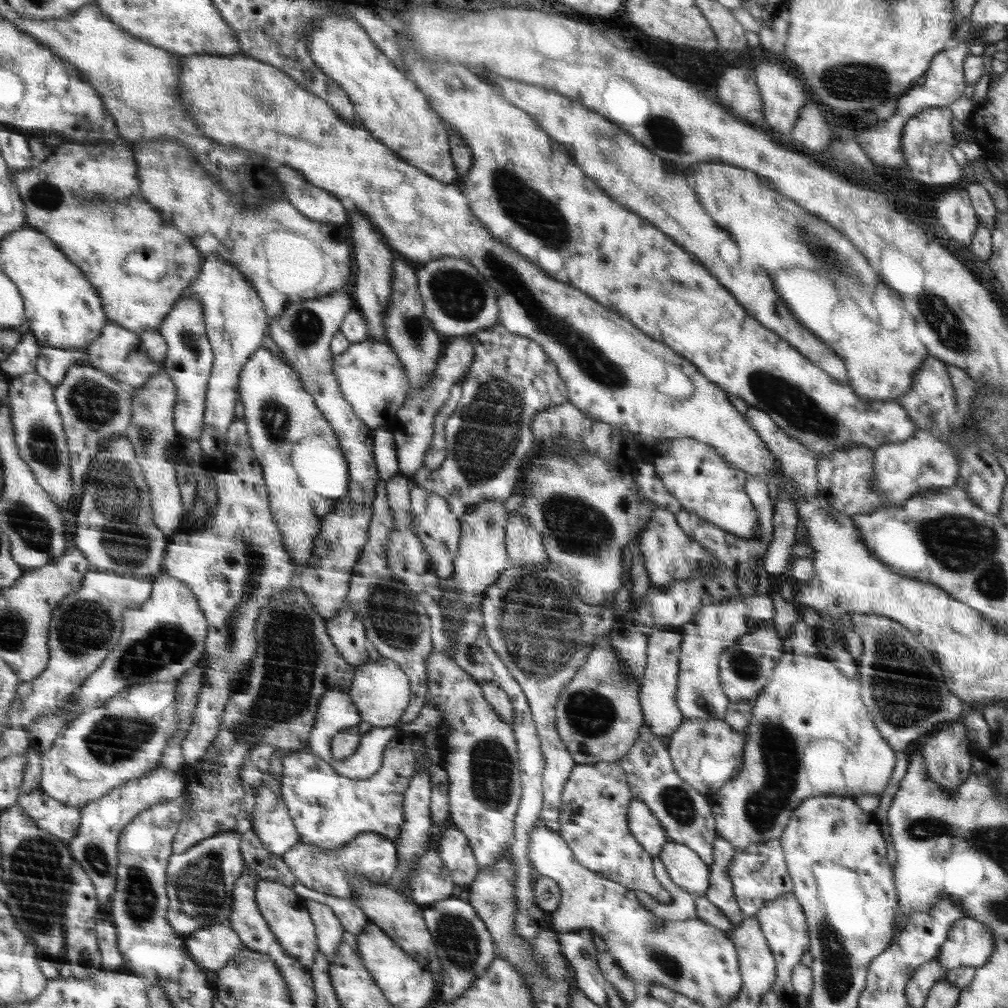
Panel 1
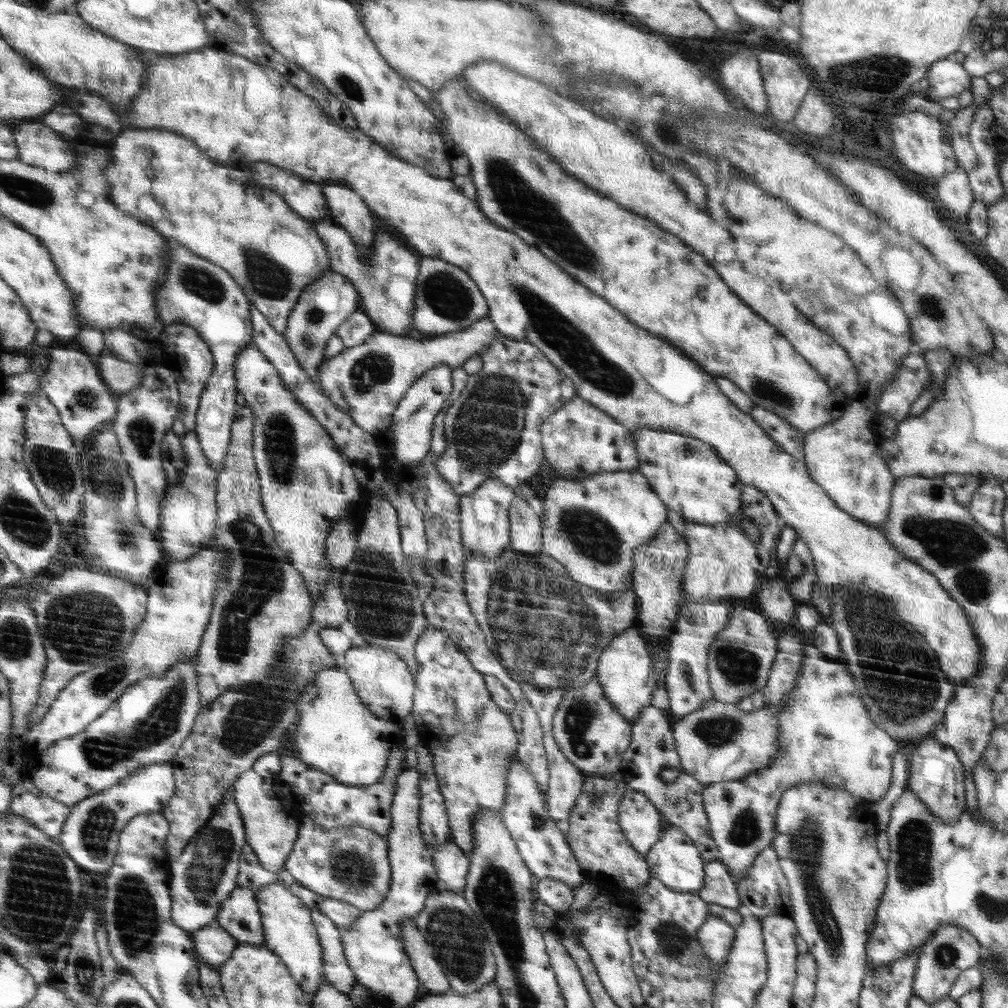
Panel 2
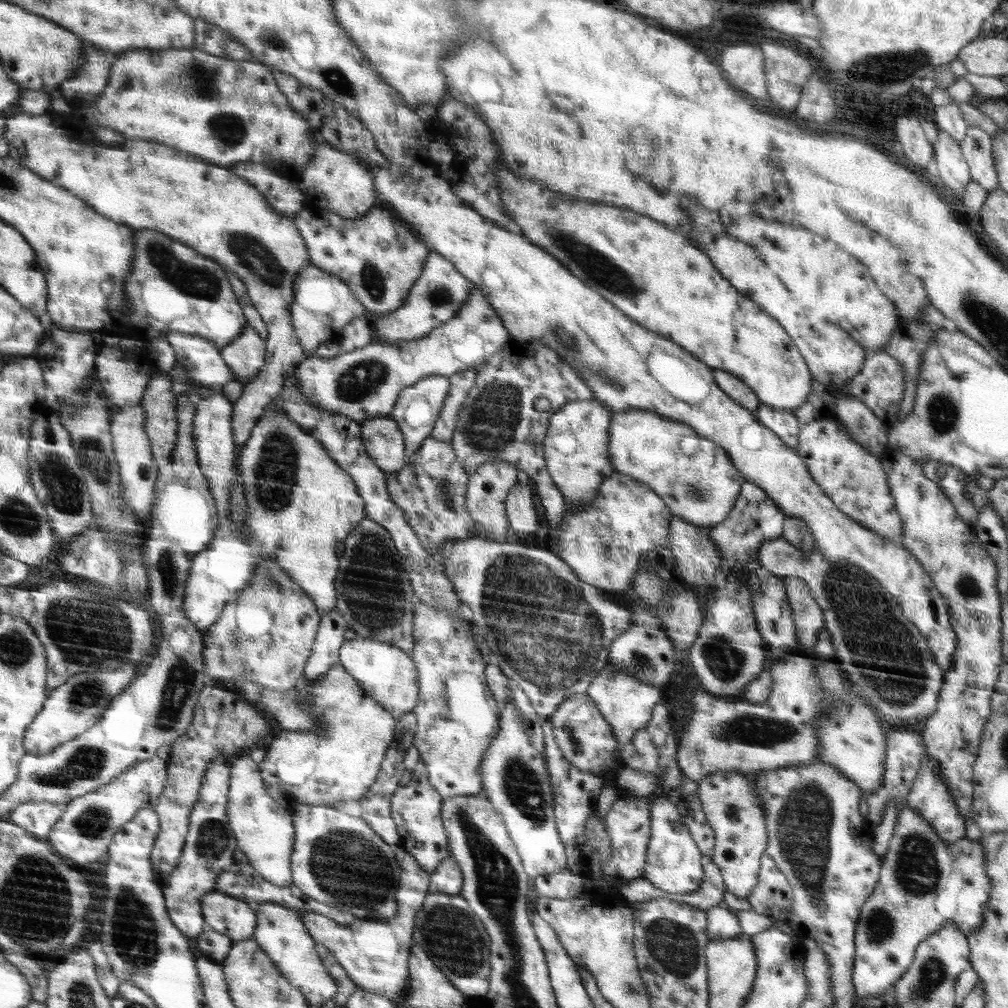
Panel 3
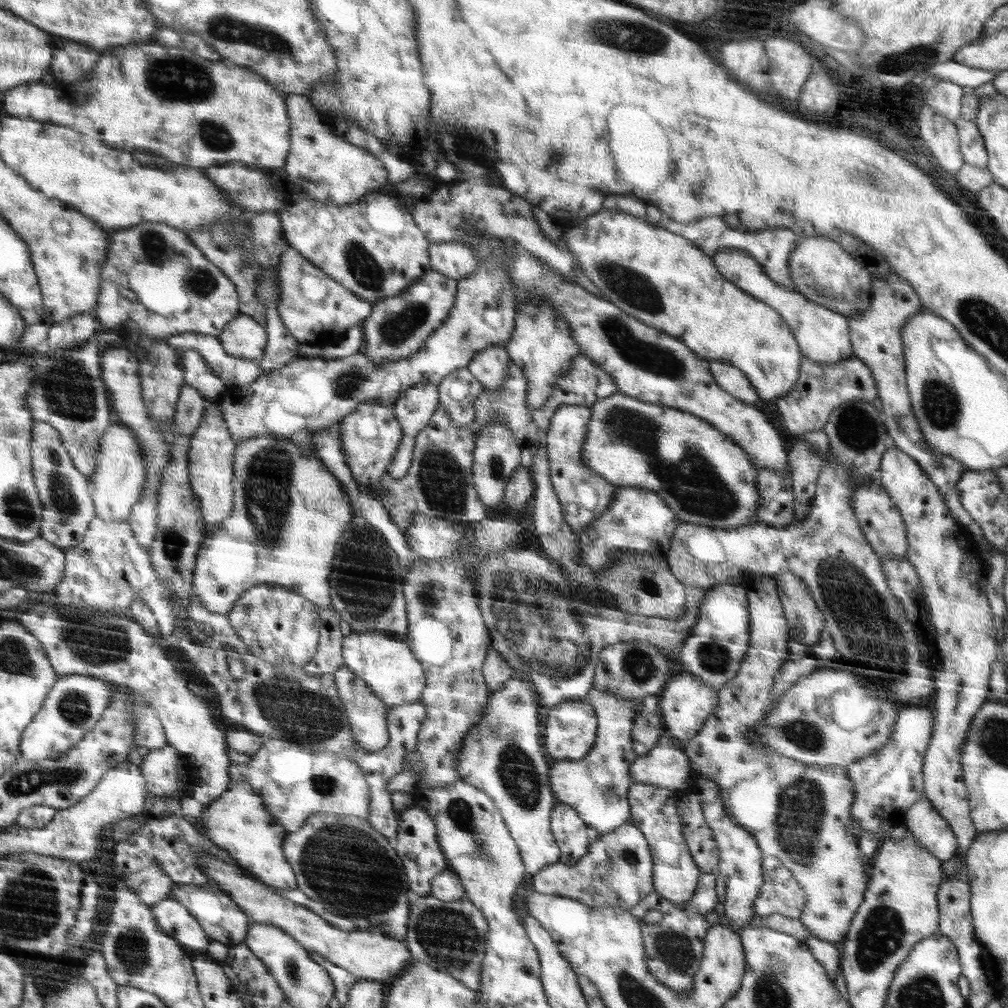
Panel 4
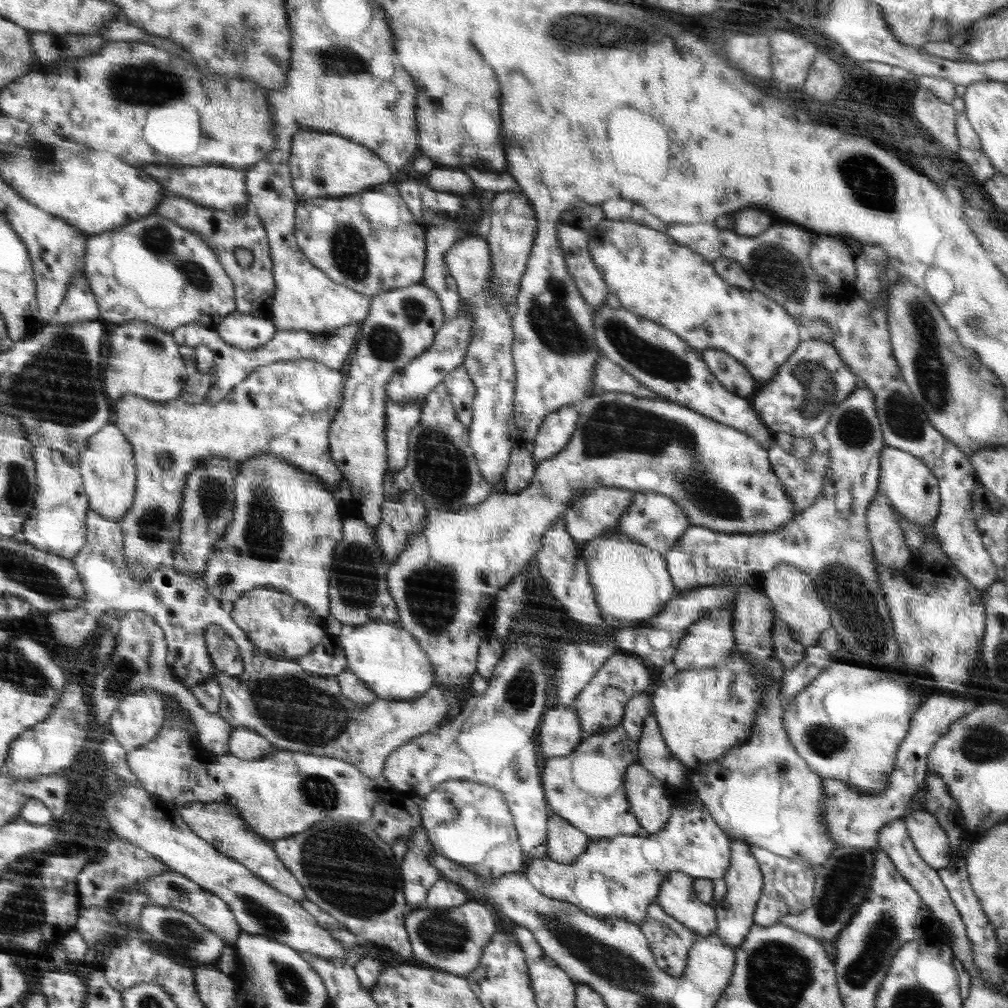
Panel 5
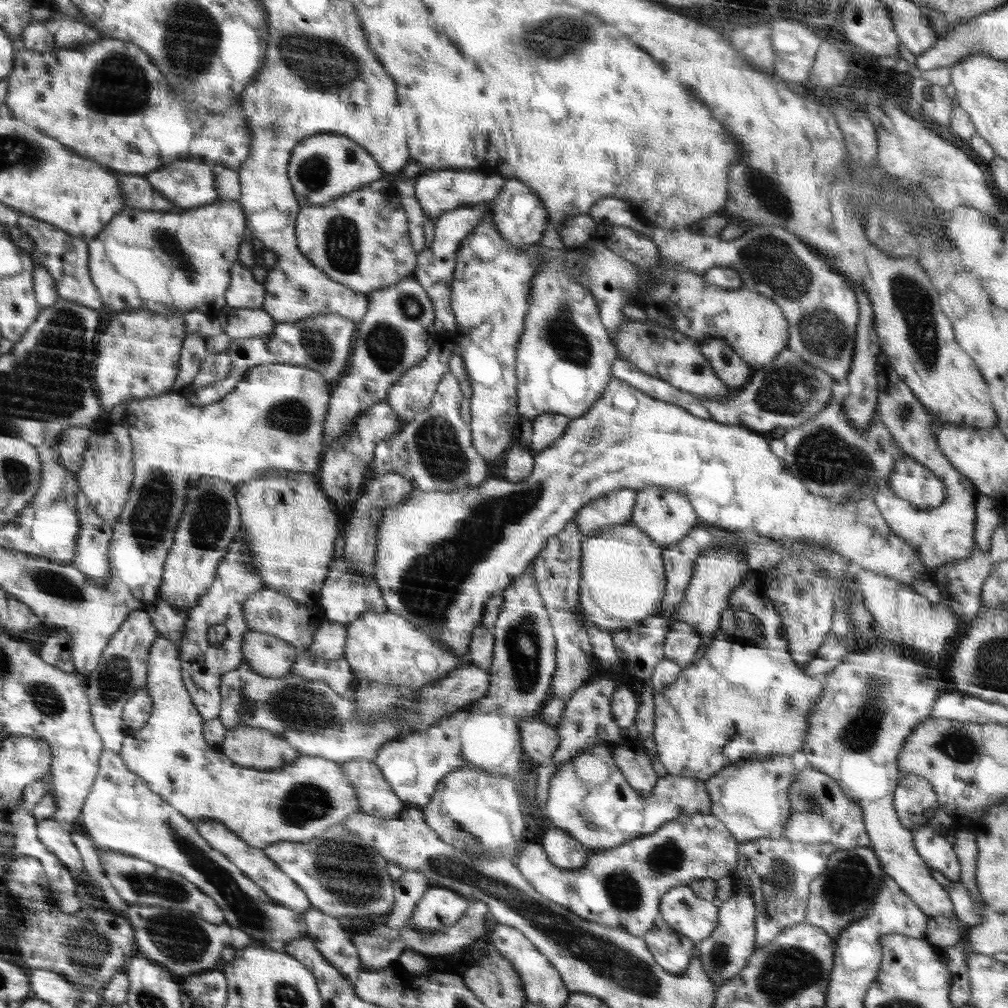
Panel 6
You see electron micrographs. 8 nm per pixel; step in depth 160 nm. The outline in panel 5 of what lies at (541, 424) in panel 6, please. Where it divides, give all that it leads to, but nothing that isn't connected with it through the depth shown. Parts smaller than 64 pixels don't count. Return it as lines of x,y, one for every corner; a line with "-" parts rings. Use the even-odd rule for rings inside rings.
569,404
543,418
539,432
532,439
534,448
531,454
536,464
553,457
568,444
572,433
576,430
578,417
578,405

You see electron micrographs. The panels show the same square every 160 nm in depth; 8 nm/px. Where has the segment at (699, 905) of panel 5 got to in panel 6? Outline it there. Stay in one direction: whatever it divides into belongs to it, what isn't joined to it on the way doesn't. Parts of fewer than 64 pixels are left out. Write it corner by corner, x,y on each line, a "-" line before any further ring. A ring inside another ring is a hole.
686,884
678,886
664,898
660,914
676,932
687,935
696,944
718,928
719,908
712,901
696,896

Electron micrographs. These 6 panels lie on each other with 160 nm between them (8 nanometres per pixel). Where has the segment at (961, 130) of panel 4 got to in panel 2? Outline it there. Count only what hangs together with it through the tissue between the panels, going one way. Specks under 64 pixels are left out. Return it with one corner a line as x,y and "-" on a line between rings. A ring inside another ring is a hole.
985,100
973,115
970,124
969,143
977,154
977,167
967,172
974,196
986,206
990,206
1005,197
1005,192
999,178
996,159
999,151
995,137
989,127
993,124
993,112

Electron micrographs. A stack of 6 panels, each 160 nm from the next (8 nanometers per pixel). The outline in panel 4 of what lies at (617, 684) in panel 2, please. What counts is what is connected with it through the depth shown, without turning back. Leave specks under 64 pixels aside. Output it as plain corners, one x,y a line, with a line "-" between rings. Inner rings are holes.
592,687
587,701
596,706
600,714
600,738
596,738
596,750
588,758
576,761
556,760
552,764
552,791
560,803
571,806
587,823
592,834
606,834
631,820
628,790
631,786
630,765
637,758
632,750
632,728
642,701
617,698
607,690
-
588,768
588,770
586,770
-
598,770
598,772
594,772

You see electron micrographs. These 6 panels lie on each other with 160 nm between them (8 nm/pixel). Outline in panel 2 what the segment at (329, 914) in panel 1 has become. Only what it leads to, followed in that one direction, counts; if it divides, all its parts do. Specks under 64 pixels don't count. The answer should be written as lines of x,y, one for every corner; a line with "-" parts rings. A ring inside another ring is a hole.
311,910
311,918
314,920
319,942
323,947
324,974
326,974
327,983
347,995
356,982
355,974
347,965
347,959
343,953
342,929
318,910

